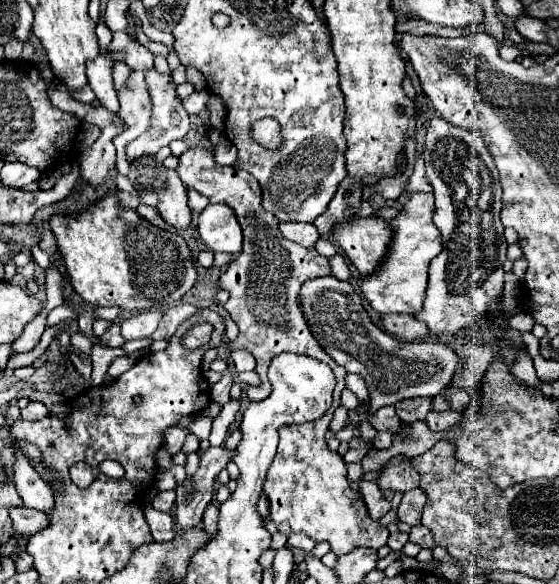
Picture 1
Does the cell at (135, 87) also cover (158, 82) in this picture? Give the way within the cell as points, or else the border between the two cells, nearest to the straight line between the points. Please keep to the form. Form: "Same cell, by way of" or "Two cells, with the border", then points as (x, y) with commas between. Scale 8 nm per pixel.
Two cells, with the border (130, 162), (126, 156), (127, 145), (137, 139), (137, 137), (140, 137), (149, 128), (152, 115), (152, 103), (148, 96), (144, 72)

